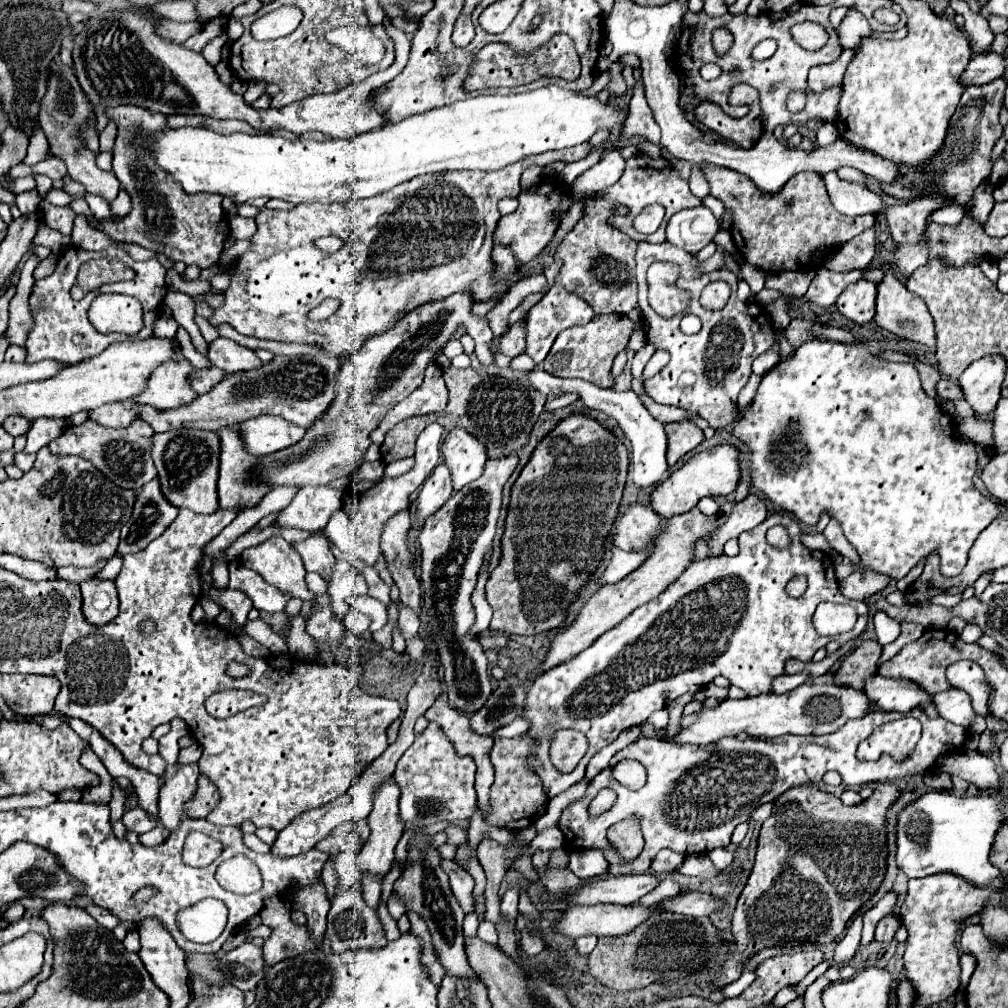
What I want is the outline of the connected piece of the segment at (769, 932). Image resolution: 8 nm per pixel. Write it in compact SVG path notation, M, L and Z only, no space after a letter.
M882 782L872 796L856 806L844 806L838 796L822 792L816 786L798 786L784 792L776 804L772 816L764 822L758 838L756 864L748 878L744 892L738 898L732 934L736 950L720 968L720 976L712 982L716 990L722 990L730 982L738 980L748 960L764 948L772 946L798 946L798 944L830 944L838 940L848 920L872 898L880 888L886 874L886 812L900 798L902 790L894 782Z

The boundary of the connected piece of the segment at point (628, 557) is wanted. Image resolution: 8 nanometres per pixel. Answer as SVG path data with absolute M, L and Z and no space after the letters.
M654 542L648 544L648 548L640 550L640 552L624 552L620 548L612 548L612 558L608 560L606 568L604 568L604 574L600 578L600 584L614 584L614 582L620 582L624 576L628 576L630 572L634 572L652 552L654 548Z

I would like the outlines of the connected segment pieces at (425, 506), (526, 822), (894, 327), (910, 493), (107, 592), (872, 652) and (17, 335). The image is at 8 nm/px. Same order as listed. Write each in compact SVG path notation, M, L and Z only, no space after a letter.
M438 464L422 484L422 490L418 492L418 498L414 504L416 522L424 524L424 520L436 514L450 496L452 496L452 476L446 464Z
M528 736L494 738L494 746L490 750L490 762L494 766L496 778L490 788L490 814L486 816L488 824L508 830L522 830L534 824L546 812L548 796L542 788L542 782L526 768L528 762L526 756L530 750L532 750L532 740Z
M884 264L882 266L884 270L884 280L878 284L878 300L876 300L876 316L874 316L874 322L896 334L896 336L902 336L906 340L916 340L920 344L926 344L926 346L936 346L936 334L934 334L934 320L928 312L928 306L912 292L908 292L908 288L896 278L894 270L890 264Z
M810 340L796 348L794 356L788 360L780 360L770 372L762 376L762 382L758 386L756 398L752 400L750 408L736 420L732 434L748 448L750 454L750 486L758 492L762 492L776 510L788 510L794 512L796 520L804 526L816 526L822 512L828 512L830 518L836 518L842 524L844 536L848 542L858 550L862 564L870 566L874 572L886 574L890 578L904 578L920 560L928 558L932 552L938 550L940 556L940 572L944 576L956 576L962 572L968 550L972 548L978 534L998 518L998 504L990 498L982 496L974 484L972 474L976 472L976 446L964 444L956 438L952 420L940 410L938 402L924 394L918 370L910 362L888 362L880 356L872 354L866 346L858 344L840 344L832 340Z
M86 580L80 584L84 616L92 624L104 624L118 616L118 593L113 580Z
M876 640L862 642L852 654L848 654L842 660L842 666L834 674L836 684L862 690L866 678L876 674L876 662L880 654L882 654L882 646Z
M30 254L30 258L22 266L20 280L18 280L18 286L16 286L16 294L10 300L10 324L8 324L6 336L10 338L12 344L18 344L18 346L24 346L26 336L34 326L30 308L28 308L28 296L30 296L32 284L34 284L32 272L38 266L38 262L40 262L40 258L36 254Z

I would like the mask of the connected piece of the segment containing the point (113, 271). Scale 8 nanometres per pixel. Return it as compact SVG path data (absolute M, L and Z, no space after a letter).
M98 258L98 260L88 260L80 266L76 284L70 290L70 296L74 300L82 300L90 290L123 280L132 280L136 272L122 264L118 258Z

